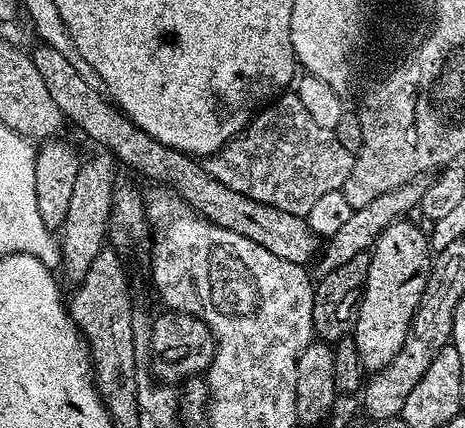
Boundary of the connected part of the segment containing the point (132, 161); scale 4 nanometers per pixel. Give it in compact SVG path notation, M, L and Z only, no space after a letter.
M39 44L37 48L38 50L33 50L32 53L36 63L36 71L40 71L40 76L44 79L44 87L48 87L48 95L52 95L56 107L60 107L63 118L69 124L71 121L88 140L95 141L98 147L113 155L115 162L122 164L123 161L128 168L135 169L140 176L147 177L150 183L157 183L159 186L172 190L181 201L192 206L201 217L207 217L210 224L219 225L228 231L236 231L236 235L244 235L244 239L252 239L252 243L260 243L260 247L272 251L272 255L280 255L280 259L288 259L288 263L296 263L306 267L309 266L310 260L312 262L315 260L320 249L320 241L310 229L306 217L297 217L286 211L268 207L264 203L256 203L256 199L252 199L248 195L240 195L240 191L232 191L228 187L224 187L224 183L217 181L211 173L207 173L205 168L189 153L181 153L178 149L168 147L164 143L152 139L152 135L148 135L140 127L136 127L125 113L119 111L107 100L99 88L88 87L88 83L84 83L84 79L80 79L76 67L72 67L72 63L68 63L68 59L64 59L64 55L60 55L60 51L56 51L51 45Z

